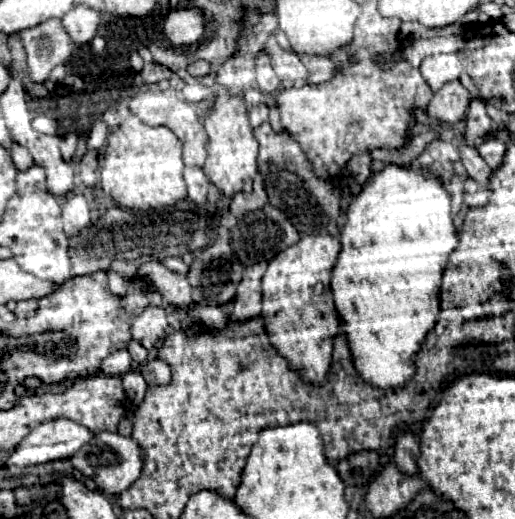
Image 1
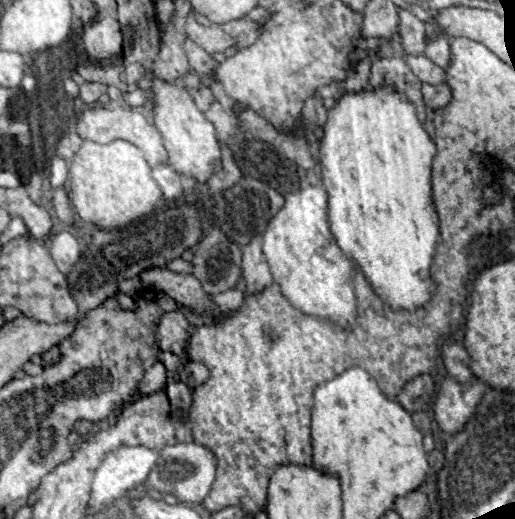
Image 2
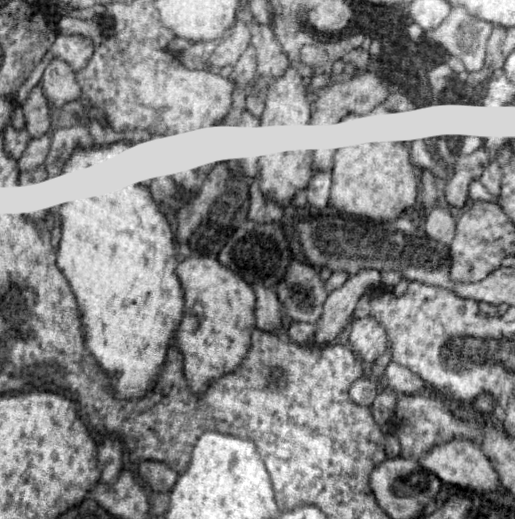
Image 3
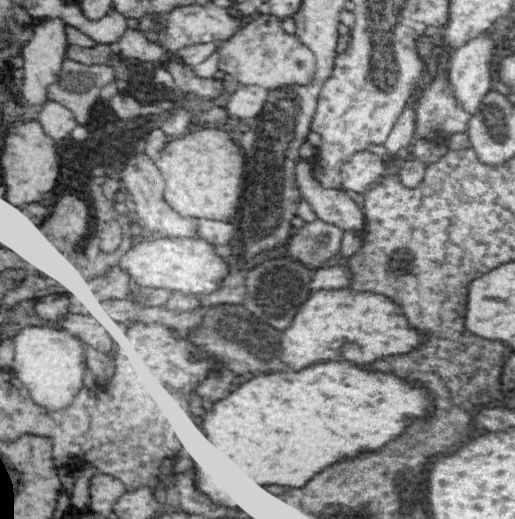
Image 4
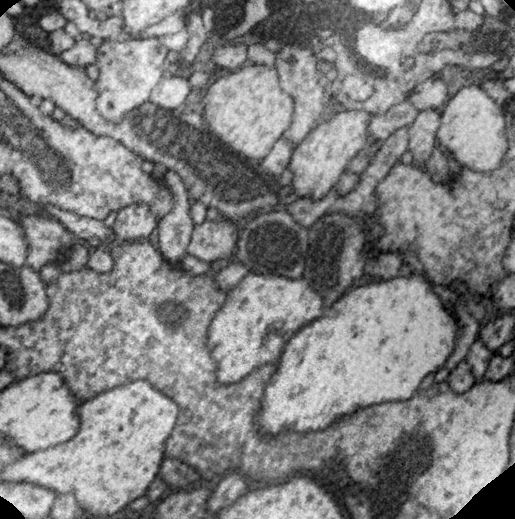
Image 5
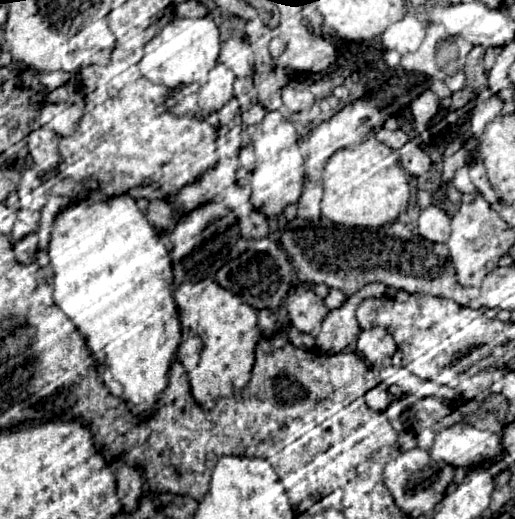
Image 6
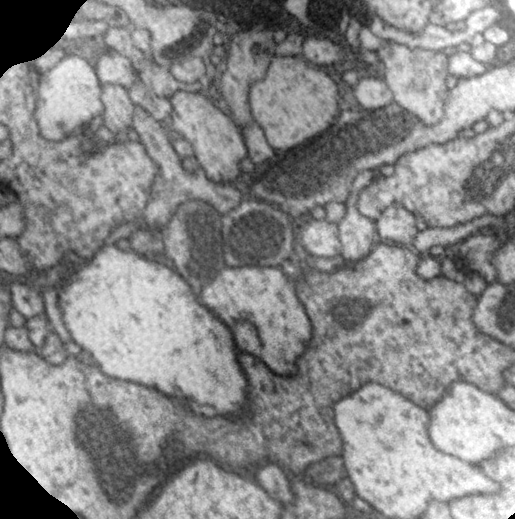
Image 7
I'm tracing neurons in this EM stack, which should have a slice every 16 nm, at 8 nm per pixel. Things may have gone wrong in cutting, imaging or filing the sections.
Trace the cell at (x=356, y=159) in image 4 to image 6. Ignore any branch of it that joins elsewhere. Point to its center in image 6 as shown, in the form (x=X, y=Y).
(x=377, y=346)

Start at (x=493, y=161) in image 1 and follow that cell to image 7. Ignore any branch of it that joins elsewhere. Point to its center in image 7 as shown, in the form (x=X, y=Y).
(x=16, y=340)

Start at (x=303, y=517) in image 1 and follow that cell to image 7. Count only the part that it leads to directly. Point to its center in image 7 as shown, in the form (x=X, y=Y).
(x=389, y=461)

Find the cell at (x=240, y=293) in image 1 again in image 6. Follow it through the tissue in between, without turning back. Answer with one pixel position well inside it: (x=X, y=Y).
(x=265, y=319)

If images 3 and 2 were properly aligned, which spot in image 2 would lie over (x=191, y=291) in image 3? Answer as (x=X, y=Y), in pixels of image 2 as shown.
(x=320, y=220)

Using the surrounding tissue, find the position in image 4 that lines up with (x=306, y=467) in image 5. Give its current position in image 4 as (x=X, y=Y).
(x=422, y=459)

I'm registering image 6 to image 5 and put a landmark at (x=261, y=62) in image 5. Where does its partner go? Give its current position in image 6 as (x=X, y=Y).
(x=385, y=143)

